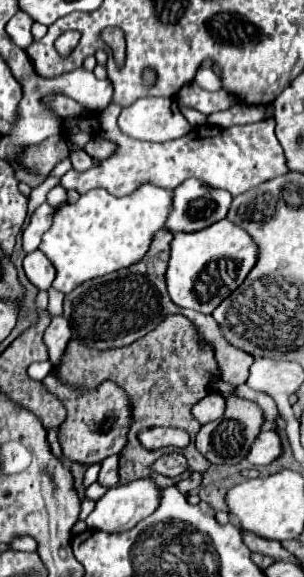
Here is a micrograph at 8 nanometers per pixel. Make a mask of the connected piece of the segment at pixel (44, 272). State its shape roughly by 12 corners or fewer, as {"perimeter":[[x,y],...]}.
{"perimeter":[[41,250],[25,256],[23,270],[39,290],[49,290],[55,268]]}

